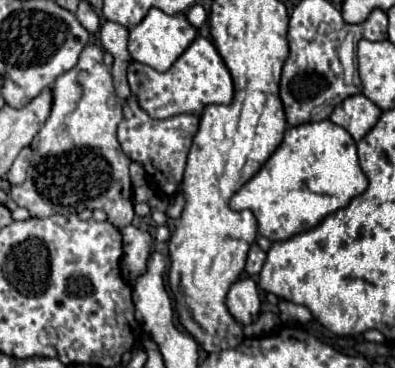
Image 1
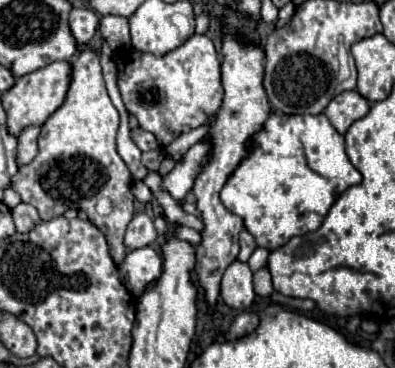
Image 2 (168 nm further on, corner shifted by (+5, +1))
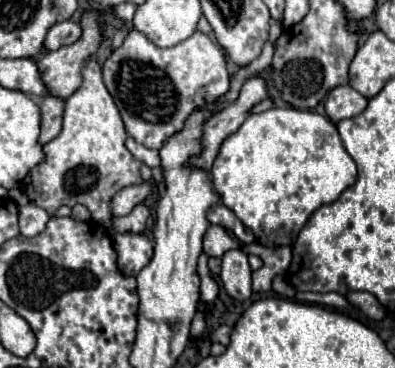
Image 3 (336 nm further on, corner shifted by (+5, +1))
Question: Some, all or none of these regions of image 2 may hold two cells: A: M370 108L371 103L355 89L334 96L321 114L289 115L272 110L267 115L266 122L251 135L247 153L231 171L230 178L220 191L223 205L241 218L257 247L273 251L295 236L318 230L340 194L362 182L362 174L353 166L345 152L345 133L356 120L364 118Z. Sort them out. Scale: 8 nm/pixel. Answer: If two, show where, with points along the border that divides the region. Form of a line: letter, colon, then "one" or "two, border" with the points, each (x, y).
A: two, border (323, 113), (329, 123), (340, 134), (344, 135)

